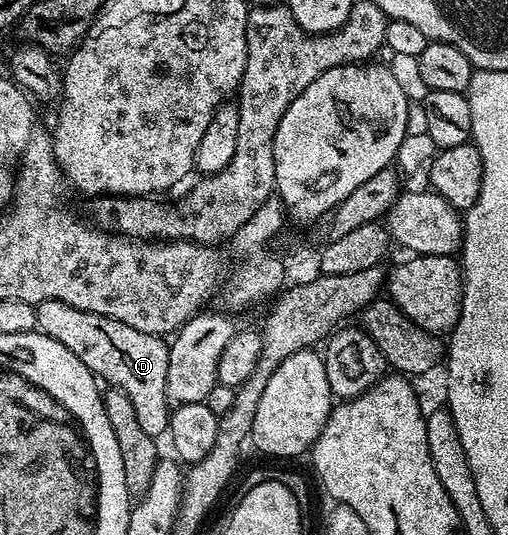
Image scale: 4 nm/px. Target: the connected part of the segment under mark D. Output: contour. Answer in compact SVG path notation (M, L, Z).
M44 300L35 305L34 311L41 333L52 336L52 340L60 340L68 352L80 356L95 378L125 392L128 400L132 400L132 408L136 408L138 423L148 436L158 440L161 434L163 437L167 433L171 412L166 400L170 348L165 337L128 328L128 324L120 324L120 320L84 312L60 300Z

